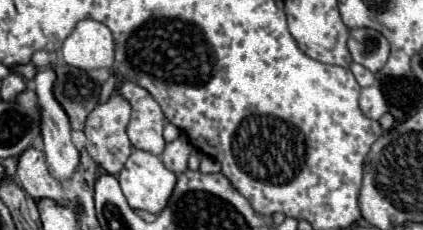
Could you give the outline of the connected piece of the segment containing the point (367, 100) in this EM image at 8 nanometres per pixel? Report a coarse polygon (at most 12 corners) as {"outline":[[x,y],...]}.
{"outline":[[379,86],[363,88],[363,114],[379,120],[387,112]]}

